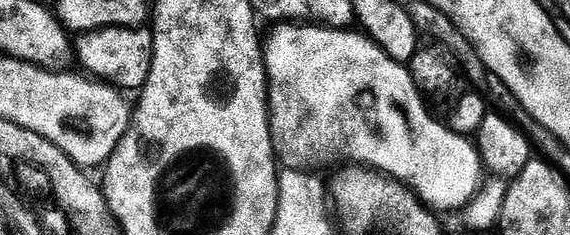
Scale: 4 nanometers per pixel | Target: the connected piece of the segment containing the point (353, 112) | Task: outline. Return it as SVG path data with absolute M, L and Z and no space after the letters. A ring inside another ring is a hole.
M279 24L275 31L272 32L271 35L266 35L265 45L263 46L263 64L267 67L267 100L269 103L269 117L271 120L271 143L273 144L273 148L275 149L275 157L278 159L280 163L288 170L297 170L304 172L314 172L313 170L317 169L318 166L327 166L330 162L339 162L342 163L344 160L342 158L347 158L352 154L354 161L359 164L366 164L376 170L381 170L384 173L390 174L391 177L397 178L400 181L406 183L407 186L411 187L412 190L415 191L416 194L419 195L420 198L423 199L424 202L427 203L428 206L434 208L436 211L444 212L443 210L455 210L455 212L462 211L463 207L467 205L468 200L475 195L476 191L479 189L481 183L485 178L485 167L482 162L479 161L479 151L477 149L476 143L472 141L470 137L464 136L462 134L455 134L451 131L450 125L438 122L437 119L434 118L436 115L432 113L429 109L424 97L420 94L419 89L415 86L414 80L411 79L410 69L404 63L395 62L393 59L389 57L389 55L384 52L381 47L372 42L370 38L367 37L366 33L358 32L359 34L350 34L352 31L347 28L324 28L319 24Z

